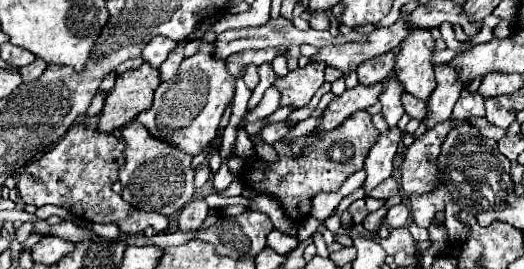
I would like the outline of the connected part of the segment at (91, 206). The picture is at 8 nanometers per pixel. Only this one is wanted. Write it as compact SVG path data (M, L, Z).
M99 116L85 118L83 124L71 126L53 150L43 154L37 162L25 166L17 178L21 200L35 206L57 204L87 222L117 222L121 232L129 236L141 234L147 226L153 226L155 232L165 232L169 226L167 216L133 210L131 204L111 190L111 184L117 180L117 170L123 164L123 142L111 134L99 134L95 130L97 120Z

